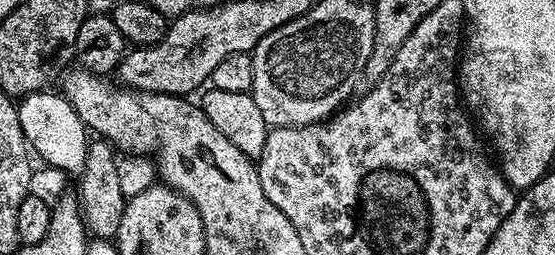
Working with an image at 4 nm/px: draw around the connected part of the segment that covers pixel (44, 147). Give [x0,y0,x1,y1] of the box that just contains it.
[16,91,90,175]

